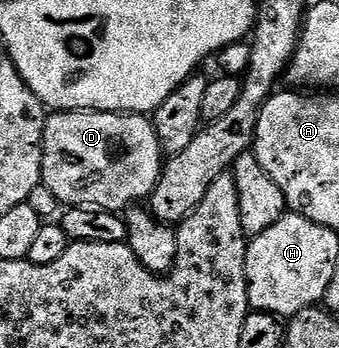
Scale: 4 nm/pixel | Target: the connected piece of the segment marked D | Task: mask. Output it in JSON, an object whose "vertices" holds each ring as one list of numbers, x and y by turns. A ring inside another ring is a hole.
{"vertices":[[58,112,45,121,41,143,41,179,59,198,62,205,94,204,121,214,148,201,157,189,163,167,161,143,153,129,153,121,145,114,124,112]]}

